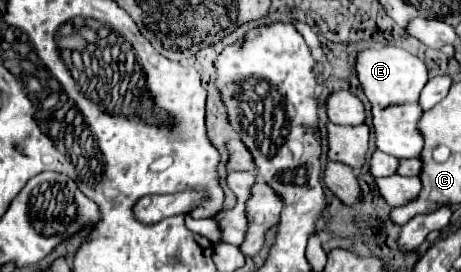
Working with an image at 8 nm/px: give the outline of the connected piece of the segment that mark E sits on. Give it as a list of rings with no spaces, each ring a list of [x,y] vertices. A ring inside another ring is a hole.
[[[374,46],[356,54],[356,76],[364,96],[372,104],[376,148],[396,158],[418,158],[424,146],[422,136],[416,130],[416,122],[422,114],[418,106],[418,94],[428,80],[424,62],[396,46]]]

